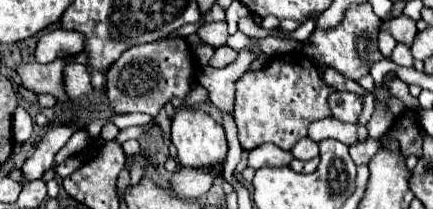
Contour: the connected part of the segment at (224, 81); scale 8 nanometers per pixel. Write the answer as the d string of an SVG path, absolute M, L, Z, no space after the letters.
M251 38L253 44L239 50L239 56L233 64L217 70L211 66L199 66L197 70L197 82L209 92L211 104L221 110L223 114L233 114L235 104L235 84L237 80L251 68L251 64L263 54L255 38Z

